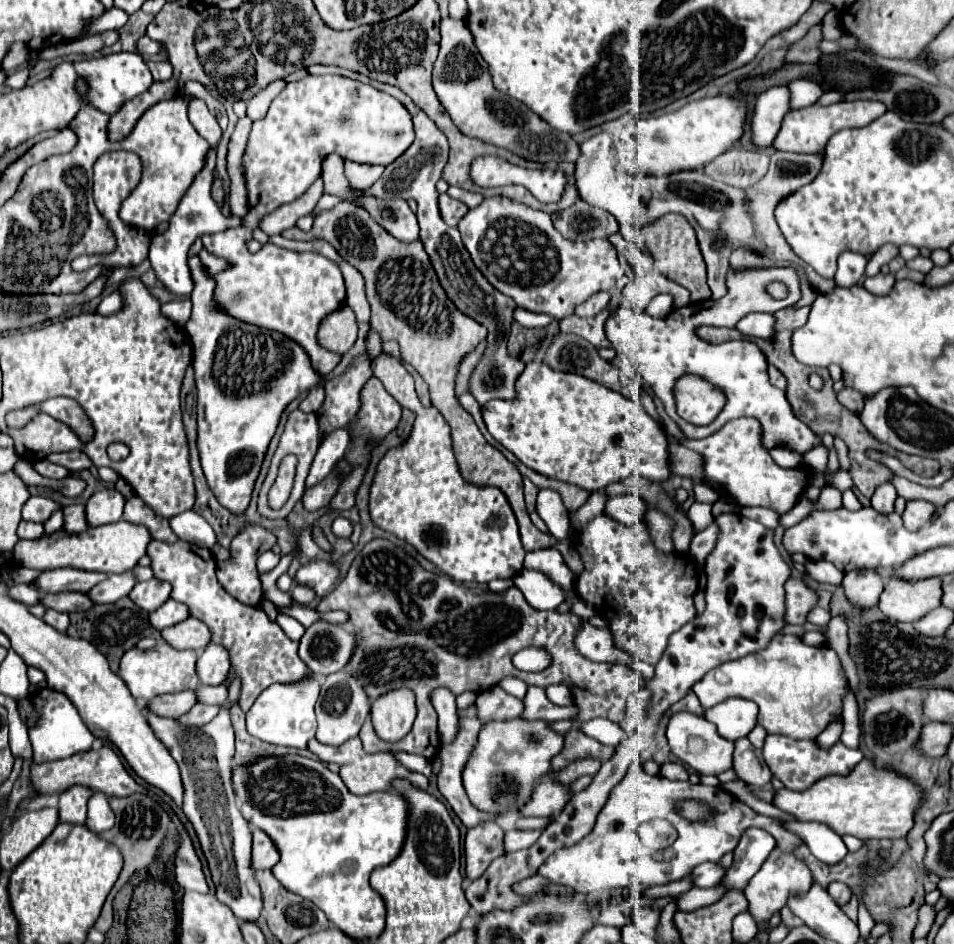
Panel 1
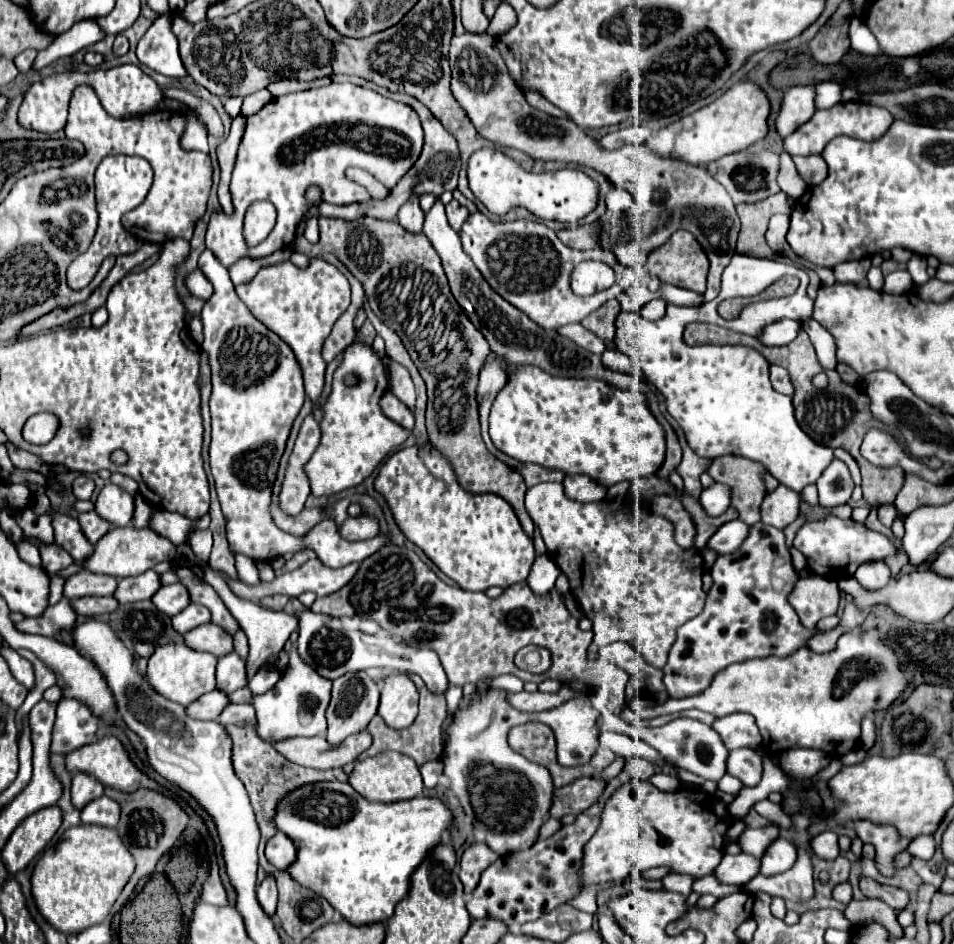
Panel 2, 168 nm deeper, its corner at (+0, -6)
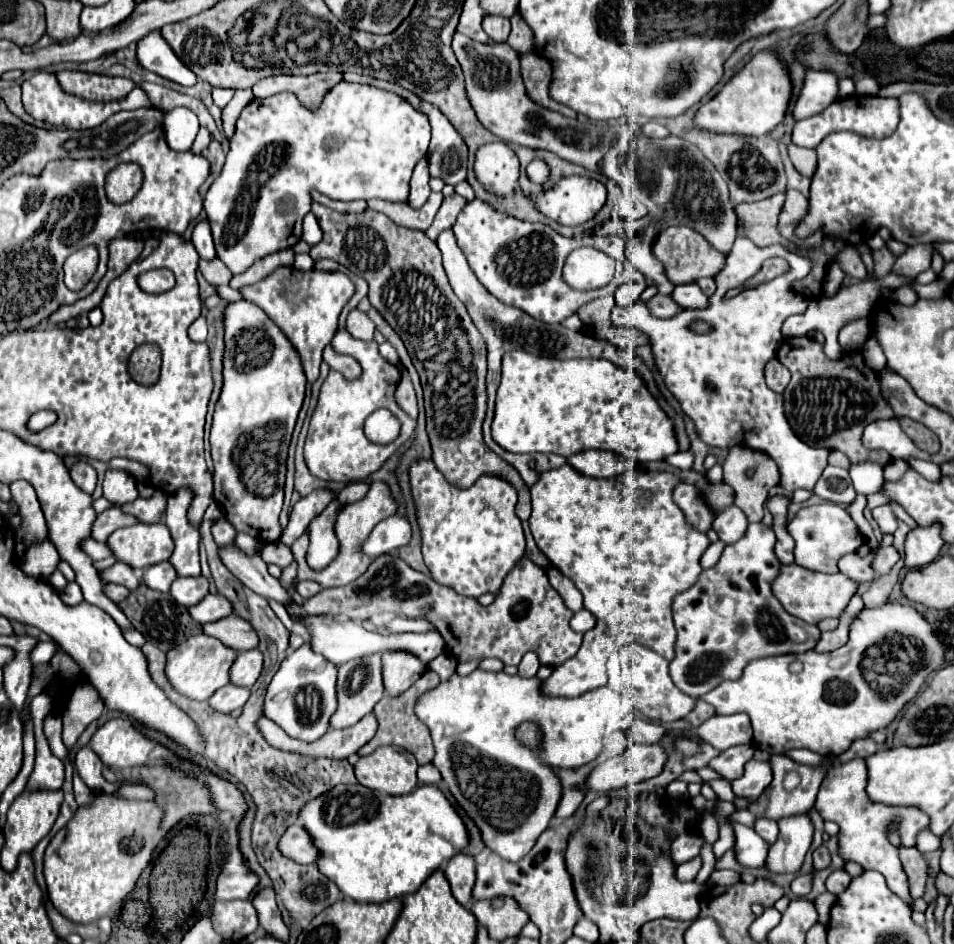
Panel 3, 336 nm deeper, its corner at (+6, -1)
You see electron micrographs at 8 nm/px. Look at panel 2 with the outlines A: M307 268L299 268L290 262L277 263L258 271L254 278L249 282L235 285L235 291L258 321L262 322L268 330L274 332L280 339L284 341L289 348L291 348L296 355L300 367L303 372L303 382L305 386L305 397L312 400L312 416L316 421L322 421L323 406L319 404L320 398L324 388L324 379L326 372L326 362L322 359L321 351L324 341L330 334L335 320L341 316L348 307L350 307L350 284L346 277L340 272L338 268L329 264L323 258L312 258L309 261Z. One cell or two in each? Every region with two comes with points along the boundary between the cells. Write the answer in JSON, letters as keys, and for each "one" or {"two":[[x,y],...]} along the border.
{"A":"one"}

